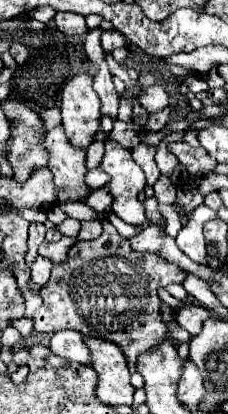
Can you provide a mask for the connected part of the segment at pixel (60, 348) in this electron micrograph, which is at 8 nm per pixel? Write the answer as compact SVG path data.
M76 330L54 332L54 336L50 338L50 350L56 356L66 358L70 362L78 362L78 364L90 364L92 362L92 352L86 346L84 336Z

